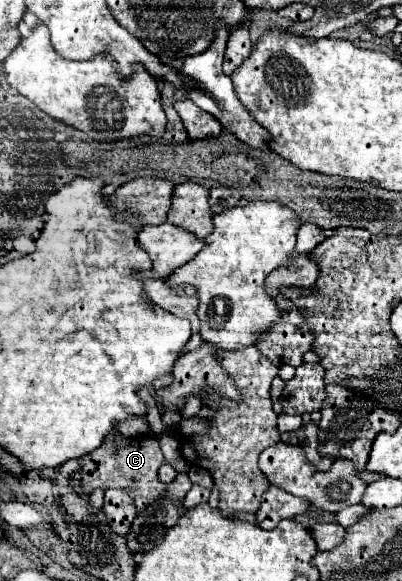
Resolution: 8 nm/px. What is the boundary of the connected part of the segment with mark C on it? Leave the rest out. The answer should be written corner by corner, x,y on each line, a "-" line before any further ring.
110,432
110,436
106,436
100,448
80,458
80,470
72,474
72,480
78,482
80,494
92,494
96,488
128,490
130,498
134,500
136,512
140,514
150,502
160,500
166,492
166,484
158,480
158,468
162,466
162,462
164,462
164,456
157,436
141,436
127,440
118,432

